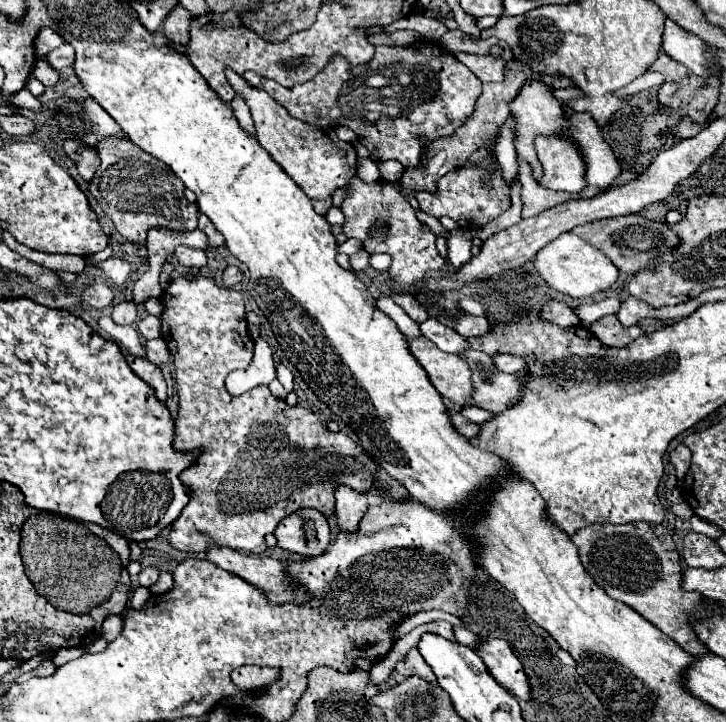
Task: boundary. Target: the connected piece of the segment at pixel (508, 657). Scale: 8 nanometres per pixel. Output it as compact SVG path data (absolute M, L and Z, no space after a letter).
M483 638L483 642L477 648L477 654L487 664L491 676L507 688L511 694L515 694L521 700L531 702L531 684L523 670L523 664L513 654L513 650L507 646L505 640L499 638Z

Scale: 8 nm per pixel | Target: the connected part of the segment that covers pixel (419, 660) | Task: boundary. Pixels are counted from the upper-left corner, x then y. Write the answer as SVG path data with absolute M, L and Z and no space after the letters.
M411 650L411 652L409 652L409 656L407 656L403 662L399 662L399 664L397 664L397 672L399 672L399 674L403 674L405 678L411 678L411 676L419 676L419 678L421 678L421 676L423 676L429 684L439 686L439 684L435 682L435 674L431 674L431 666L427 666L427 662L423 662L423 656L421 656L417 650Z

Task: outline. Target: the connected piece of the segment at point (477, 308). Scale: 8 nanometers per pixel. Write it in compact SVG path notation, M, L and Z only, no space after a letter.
M470 297L462 299L461 303L458 304L458 308L475 316L489 317L490 315L482 303Z

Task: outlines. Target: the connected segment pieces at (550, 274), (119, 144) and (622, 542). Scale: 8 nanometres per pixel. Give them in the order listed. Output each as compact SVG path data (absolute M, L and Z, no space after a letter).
M571 232L561 234L553 242L549 242L543 250L539 250L539 254L535 254L533 266L535 266L537 274L553 290L563 292L563 294L573 296L573 298L593 296L593 294L601 292L601 290L605 290L607 286L611 286L619 276L619 270L613 266L613 262L601 250L593 248L583 238L579 238L579 236L571 234Z
M107 138L99 142L99 158L101 166L89 182L89 192L127 242L133 242L137 248L147 248L147 230L151 228L161 226L179 232L197 228L197 204L187 202L183 196L183 182L179 182L167 164L159 162L127 138Z
M591 524L577 530L571 542L579 548L581 562L587 574L615 600L627 604L663 634L671 636L685 652L709 652L687 624L689 616L701 614L701 594L683 590L683 558L679 558L671 532L663 524Z

